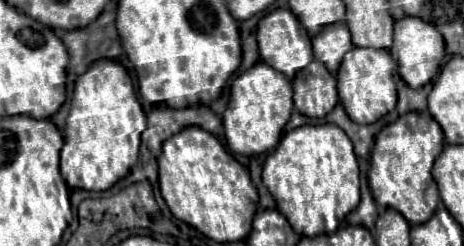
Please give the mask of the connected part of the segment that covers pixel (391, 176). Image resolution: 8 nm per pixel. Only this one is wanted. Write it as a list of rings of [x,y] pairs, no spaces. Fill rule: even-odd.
[[[410,111],[400,115],[394,123],[386,125],[374,139],[370,155],[368,183],[374,201],[384,207],[400,211],[412,225],[430,219],[430,213],[438,207],[438,187],[432,179],[432,165],[438,153],[444,149],[444,133],[434,117],[424,111]]]

